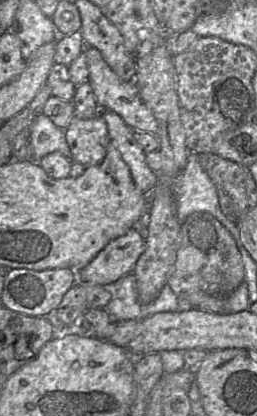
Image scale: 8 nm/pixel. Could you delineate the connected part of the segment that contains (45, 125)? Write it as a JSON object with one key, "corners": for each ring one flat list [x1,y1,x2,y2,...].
{"corners":[[39,114,33,121,30,131,33,160,39,162,45,155,59,152,71,158,71,151,66,142,65,131,57,127,50,118]]}

